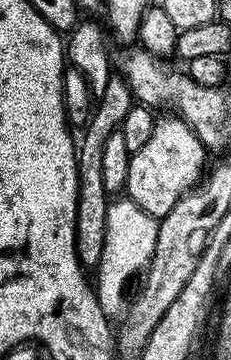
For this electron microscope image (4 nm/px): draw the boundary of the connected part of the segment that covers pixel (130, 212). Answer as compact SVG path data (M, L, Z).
M121 199L113 200L109 204L106 215L106 243L102 247L102 259L94 270L96 298L109 319L119 318L125 312L124 288L135 273L140 275L147 270L154 255L154 243L158 243L159 226L159 220L142 211L138 203Z

